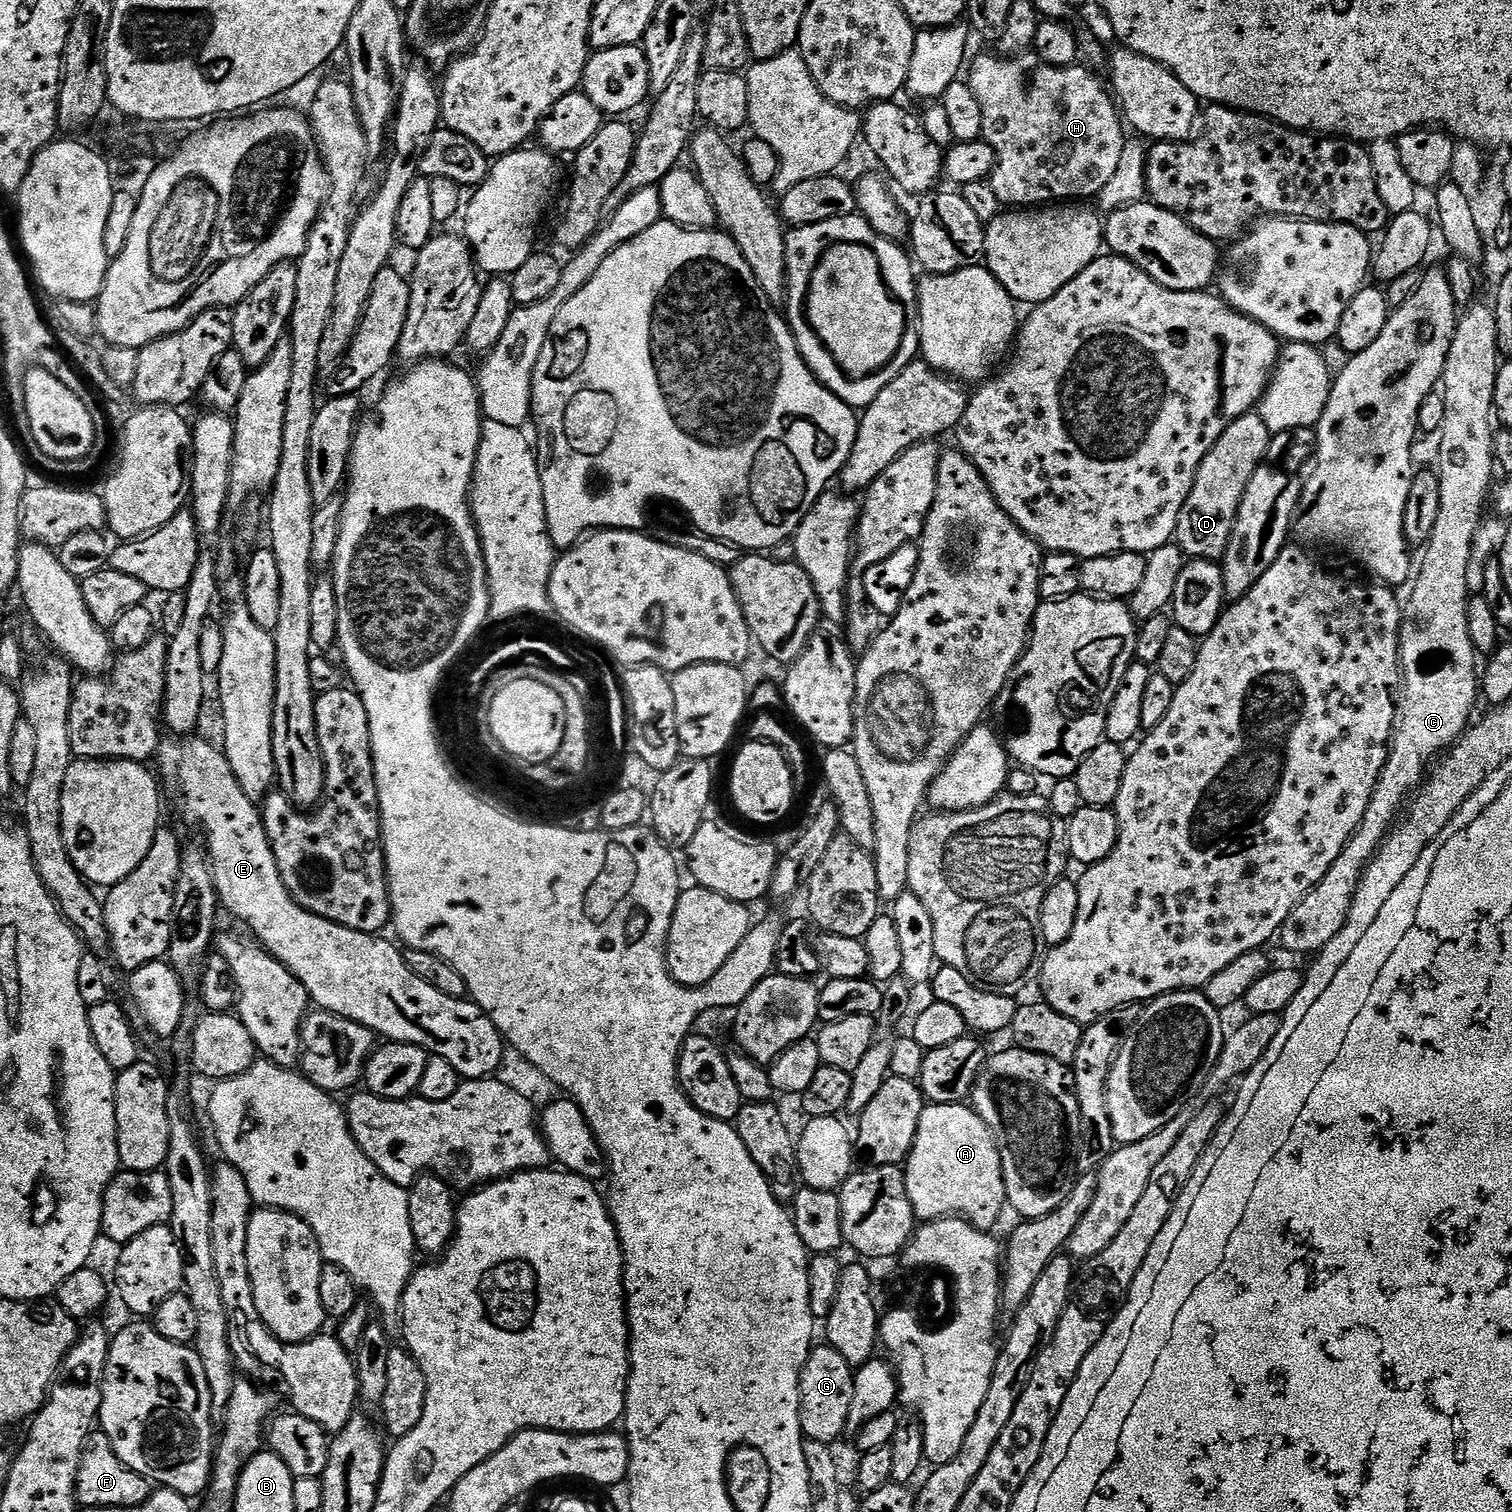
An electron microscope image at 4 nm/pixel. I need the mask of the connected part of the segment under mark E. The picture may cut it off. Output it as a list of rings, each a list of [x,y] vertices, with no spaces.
[[[170,738],[165,739],[161,743],[158,753],[158,761],[160,760],[159,775],[165,776],[168,779],[170,787],[176,791],[176,796],[180,799],[180,812],[193,824],[194,827],[200,828],[203,843],[208,850],[208,861],[212,863],[212,873],[214,874],[214,886],[220,895],[220,903],[223,911],[228,912],[232,916],[237,916],[246,927],[247,931],[270,953],[274,958],[278,958],[278,962],[282,962],[282,966],[286,966],[298,978],[298,982],[302,982],[302,986],[306,986],[308,991],[308,999],[317,1009],[332,1012],[335,1016],[341,1016],[347,1020],[358,1022],[362,1026],[366,1026],[370,1031],[375,1032],[377,1037],[383,1038],[388,1042],[397,1044],[413,1044],[419,1048],[423,1048],[425,1052],[433,1056],[441,1056],[446,1058],[446,1062],[450,1062],[450,1066],[454,1066],[454,1070],[458,1070],[458,1074],[464,1080],[486,1080],[497,1075],[496,1072],[500,1068],[500,1063],[504,1060],[504,1052],[506,1053],[506,1041],[500,1032],[494,1026],[494,1022],[490,1022],[488,1015],[472,1003],[471,999],[465,998],[450,998],[450,994],[442,994],[442,990],[434,990],[434,986],[430,986],[426,982],[422,982],[422,978],[418,978],[418,974],[414,974],[410,970],[410,966],[404,961],[404,952],[401,951],[395,943],[391,944],[388,940],[383,940],[385,937],[380,934],[370,932],[359,932],[358,930],[350,930],[341,924],[330,922],[326,918],[318,918],[318,914],[310,914],[302,906],[298,906],[298,902],[294,902],[294,898],[290,894],[290,890],[286,890],[286,882],[282,882],[282,874],[278,870],[278,862],[274,858],[274,850],[270,846],[270,842],[266,838],[266,830],[264,829],[264,817],[261,809],[258,807],[257,801],[252,800],[246,794],[246,790],[242,790],[242,786],[238,786],[238,778],[234,778],[234,770],[230,770],[230,762],[225,758],[223,751],[219,747],[216,748],[208,740],[192,740],[196,738]]]

